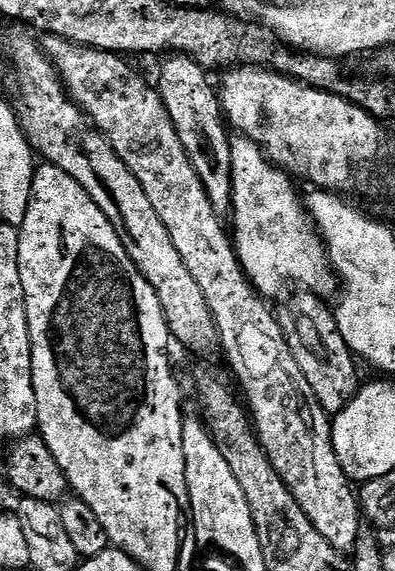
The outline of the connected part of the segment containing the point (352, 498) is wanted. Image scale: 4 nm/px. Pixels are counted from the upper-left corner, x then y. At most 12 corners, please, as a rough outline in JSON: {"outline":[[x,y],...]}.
{"outline":[[43,35],[66,95],[148,194],[312,526],[359,497],[164,106],[121,55]]}

